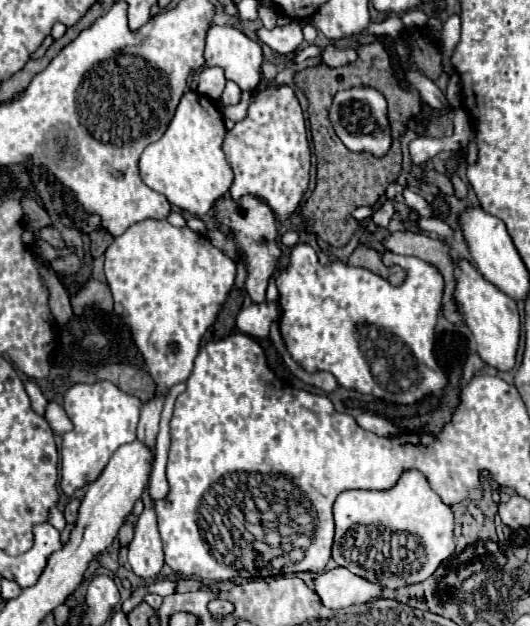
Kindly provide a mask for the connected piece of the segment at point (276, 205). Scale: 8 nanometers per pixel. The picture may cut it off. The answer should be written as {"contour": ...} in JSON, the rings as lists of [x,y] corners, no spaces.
{"contour":[[[287,84],[259,86],[247,108],[247,116],[225,134],[223,152],[235,174],[231,196],[255,196],[271,206],[277,222],[289,220],[297,210],[309,186],[311,152],[307,144],[301,104]]]}

